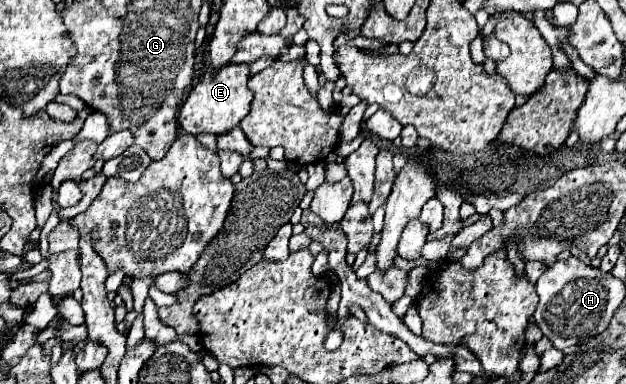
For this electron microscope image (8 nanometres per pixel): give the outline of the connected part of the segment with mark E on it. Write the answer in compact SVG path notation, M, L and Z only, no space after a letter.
M226 64L218 70L206 70L196 88L190 92L188 100L180 108L180 126L188 134L208 132L218 136L220 132L228 132L240 124L240 120L250 112L252 90L248 88L250 66L248 64Z

